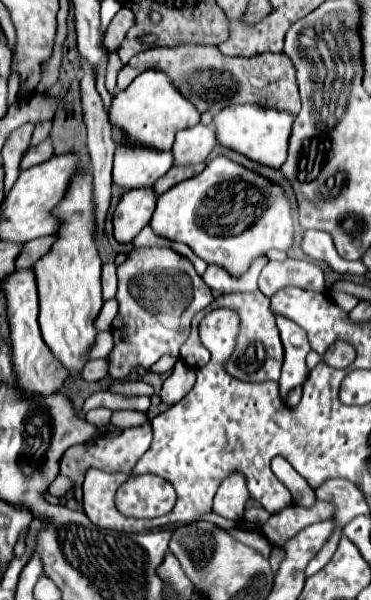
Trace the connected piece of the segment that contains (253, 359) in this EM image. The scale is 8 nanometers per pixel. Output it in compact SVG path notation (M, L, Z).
M259 290L251 294L227 294L217 298L211 304L211 310L217 310L217 308L235 310L241 320L241 332L237 336L235 350L225 362L227 374L243 382L265 382L265 380L277 382L281 374L281 364L283 364L283 346L279 340L279 330L275 326L275 316L269 310L267 296L263 296Z

